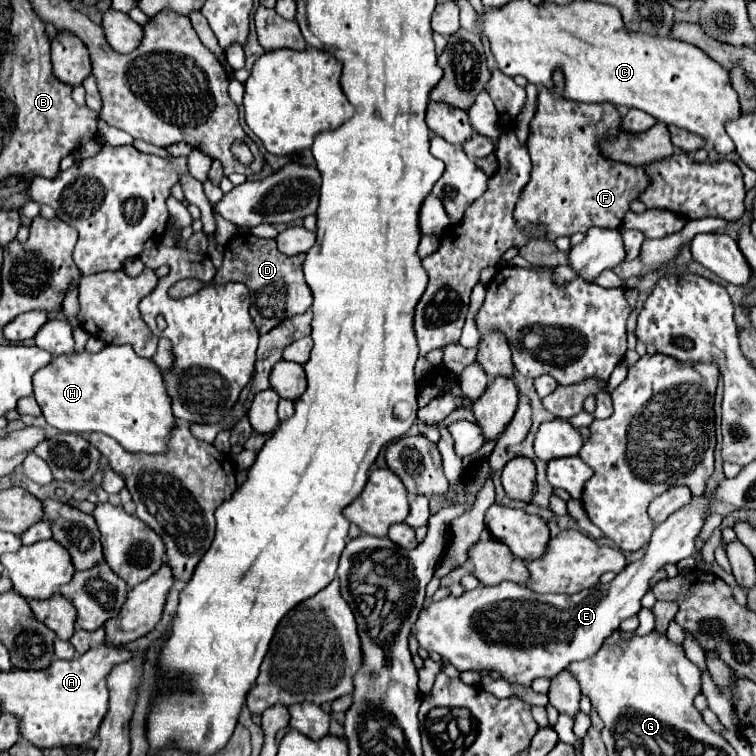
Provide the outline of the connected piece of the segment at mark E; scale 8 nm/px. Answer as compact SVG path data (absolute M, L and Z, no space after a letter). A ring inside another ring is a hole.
M693 498L691 504L677 510L663 524L657 524L651 542L641 560L627 564L613 582L597 584L579 594L537 594L523 584L501 582L499 586L479 586L459 598L447 596L421 610L411 634L427 652L447 658L457 670L489 670L499 672L511 684L531 686L535 678L553 678L571 662L593 656L603 640L619 628L619 624L641 610L641 598L649 592L651 578L669 562L679 562L695 556L693 540L703 528L703 514L709 508L709 498ZM499 626L507 628L507 638L515 642L497 642ZM557 626L557 632L551 630ZM495 632L495 642L493 642Z

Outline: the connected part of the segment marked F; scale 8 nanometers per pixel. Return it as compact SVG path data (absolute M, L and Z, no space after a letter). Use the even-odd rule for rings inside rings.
M561 68L553 72L553 88L541 88L537 98L537 112L531 120L527 148L533 162L531 180L521 192L521 198L515 206L515 220L523 228L529 222L543 222L547 226L547 240L555 240L559 236L573 236L577 232L587 234L589 228L619 228L623 224L625 212L631 210L631 202L639 200L641 192L647 190L649 176L641 166L631 166L623 162L615 162L601 152L601 142L605 138L615 138L621 126L621 114L615 104L583 104L575 100L563 98L565 78Z

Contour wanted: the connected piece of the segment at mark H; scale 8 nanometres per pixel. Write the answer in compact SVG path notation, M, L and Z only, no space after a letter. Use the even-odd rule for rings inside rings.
M105 346L97 354L71 354L57 356L45 368L33 376L35 400L47 420L47 424L63 432L103 432L115 438L127 452L163 454L169 448L169 438L175 428L175 416L171 416L171 398L163 386L163 370L143 356L137 356L131 346Z

